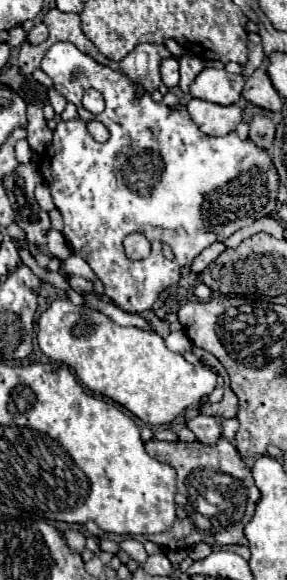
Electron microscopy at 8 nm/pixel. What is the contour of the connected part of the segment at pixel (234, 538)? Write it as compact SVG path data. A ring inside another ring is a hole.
M153 438L151 442L145 442L145 448L149 456L157 458L159 462L167 462L177 470L177 520L171 530L149 536L151 542L169 550L193 548L199 542L207 542L209 546L247 544L243 534L245 522L237 516L253 516L259 502L259 490L251 478L251 470L229 440L219 438L215 446L209 446L199 440L161 442ZM217 496L221 498L221 504L215 504Z

